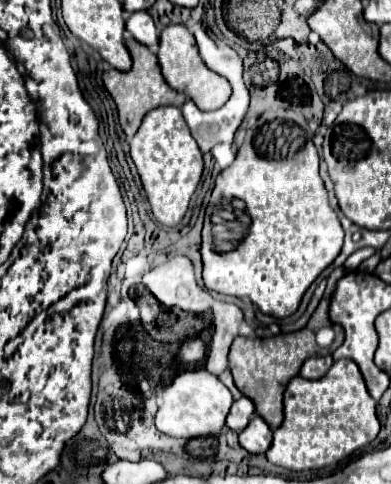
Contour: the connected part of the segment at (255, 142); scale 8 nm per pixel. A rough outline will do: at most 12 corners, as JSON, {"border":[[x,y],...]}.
{"border":[[303,115],[205,209],[203,281],[289,317],[343,245]]}

